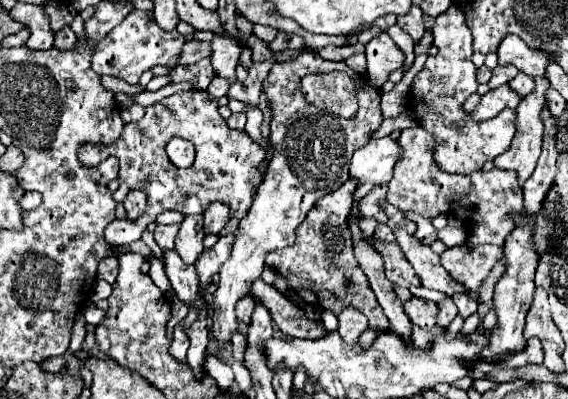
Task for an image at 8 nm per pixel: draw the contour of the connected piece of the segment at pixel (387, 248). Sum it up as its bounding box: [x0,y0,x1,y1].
[369,238,417,286]

